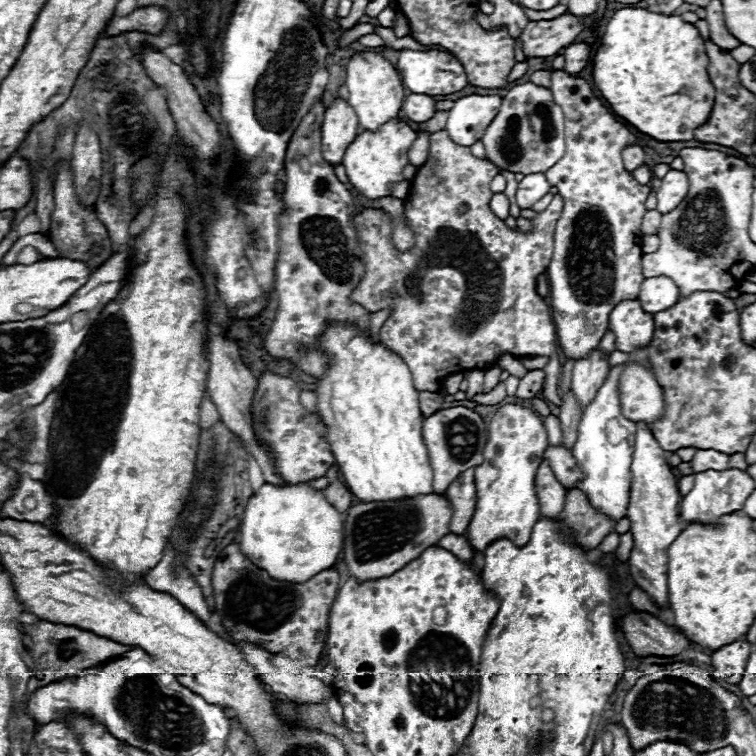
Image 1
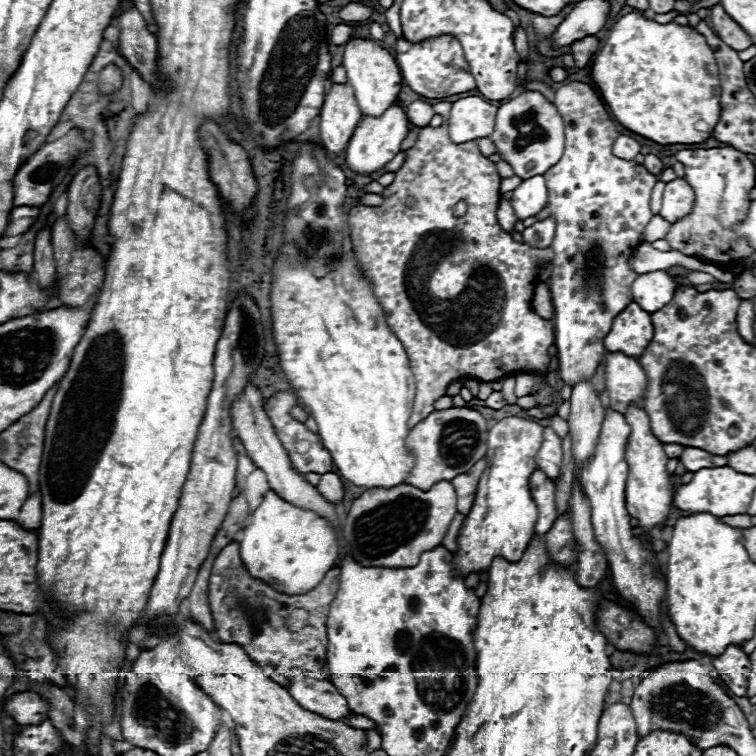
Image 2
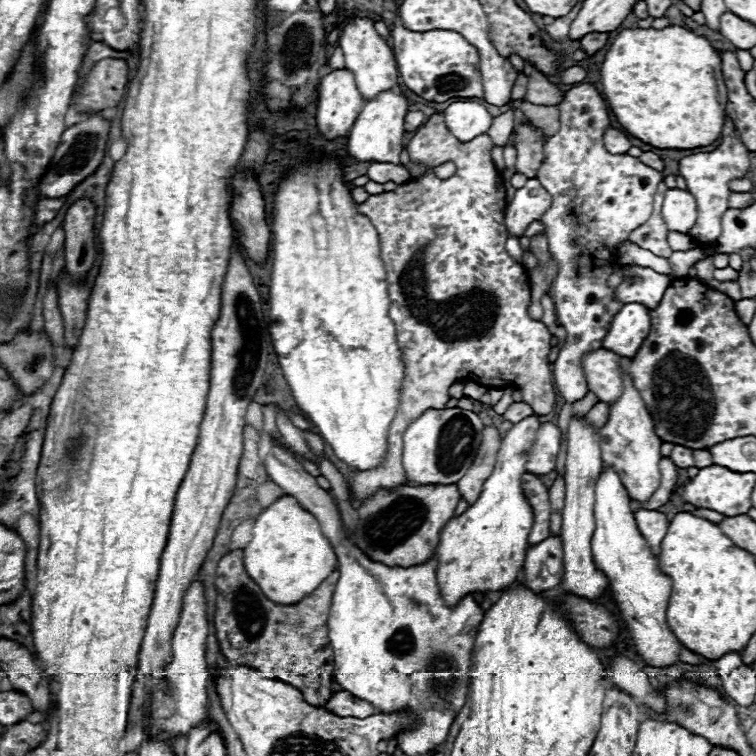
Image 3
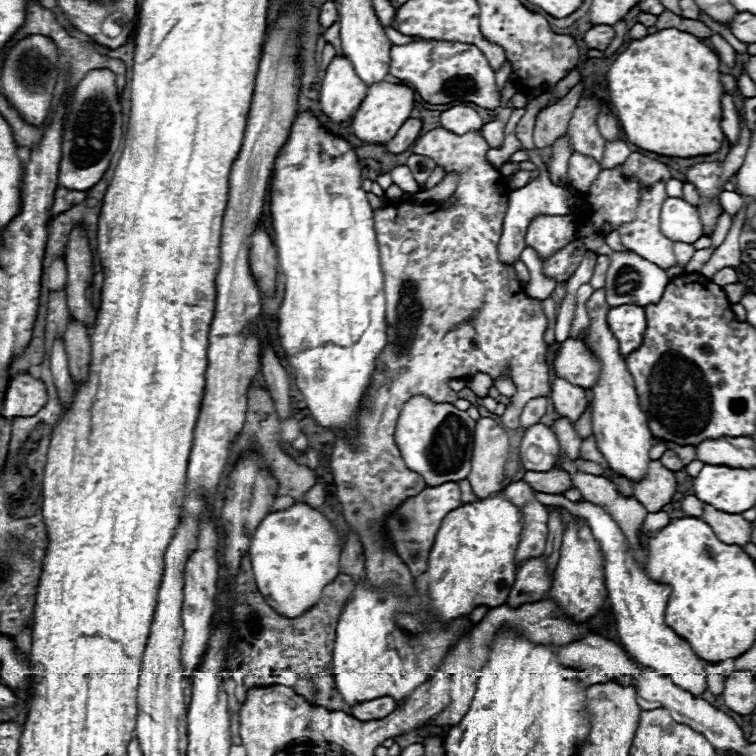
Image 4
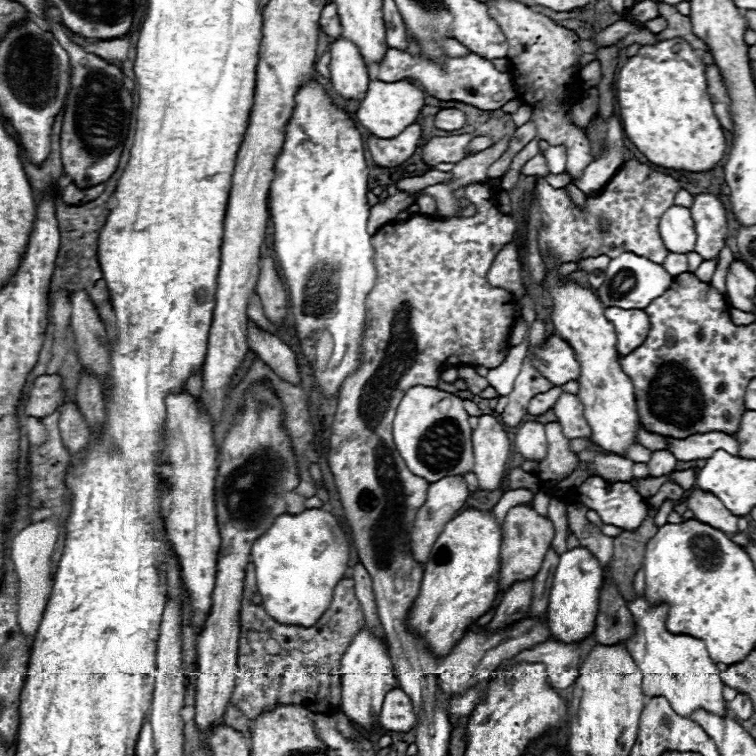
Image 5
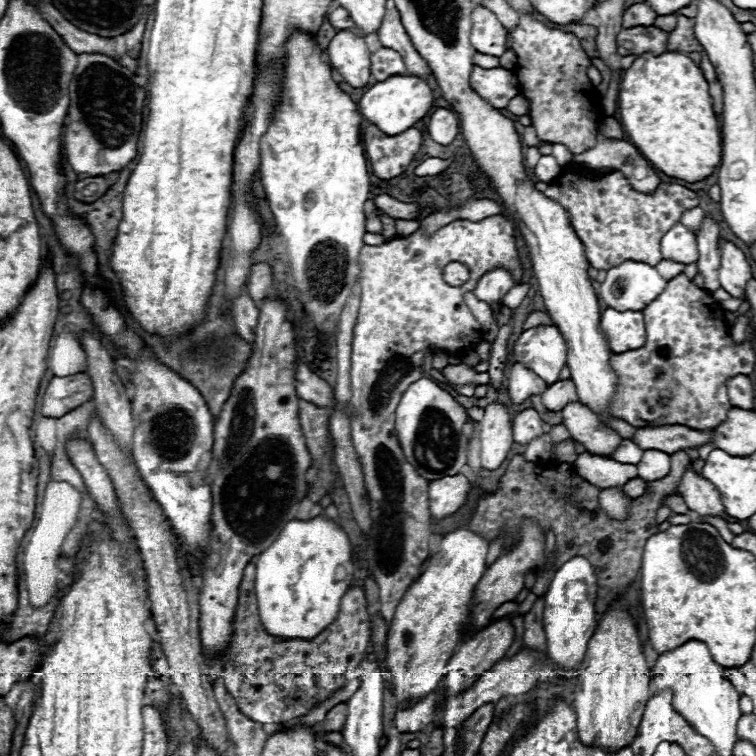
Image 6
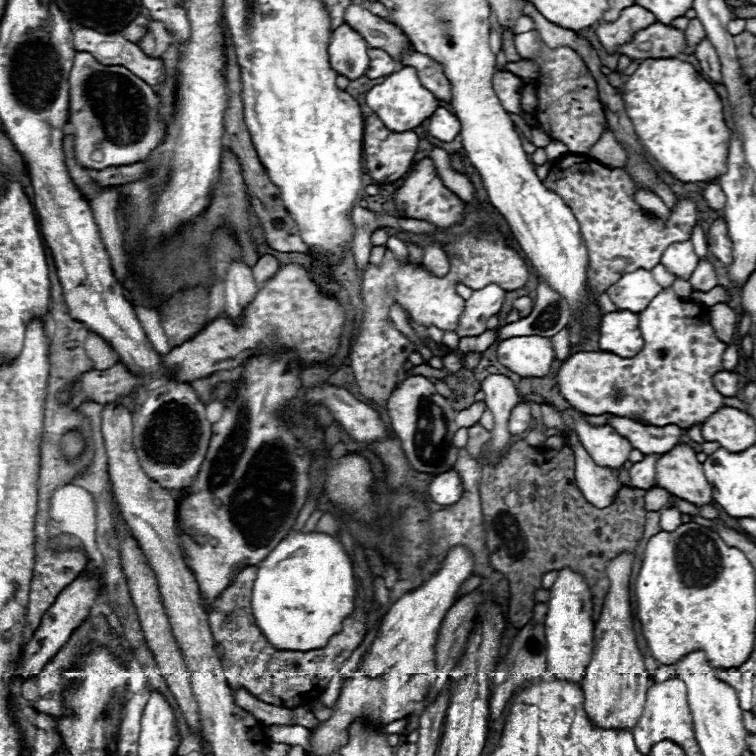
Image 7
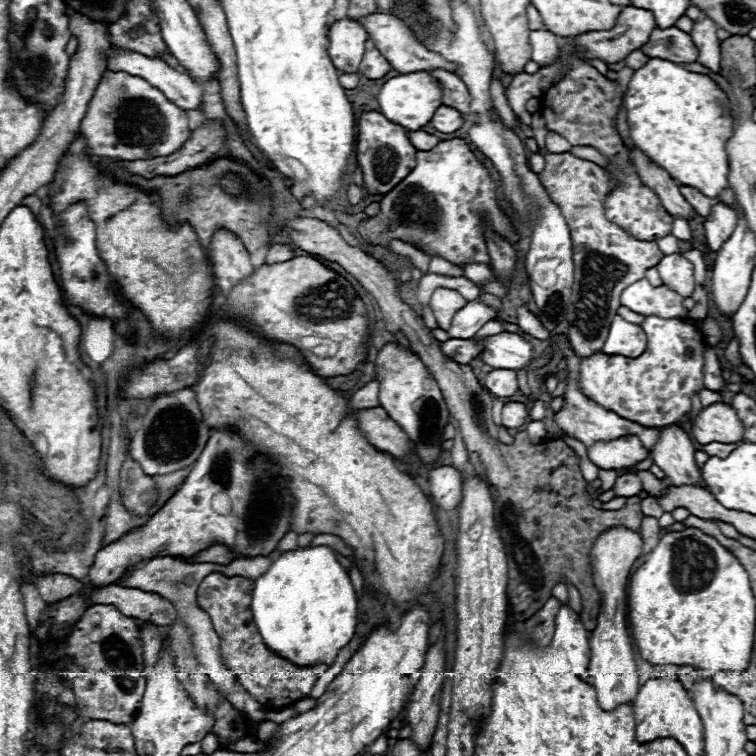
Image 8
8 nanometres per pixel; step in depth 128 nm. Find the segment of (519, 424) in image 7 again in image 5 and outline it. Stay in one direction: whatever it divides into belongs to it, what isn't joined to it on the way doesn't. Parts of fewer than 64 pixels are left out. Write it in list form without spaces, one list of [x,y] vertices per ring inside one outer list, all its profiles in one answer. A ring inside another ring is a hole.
[[[528,422],[518,428],[516,432],[516,450],[526,458],[534,462],[542,462],[546,458],[546,434],[544,434],[544,424],[540,422]]]

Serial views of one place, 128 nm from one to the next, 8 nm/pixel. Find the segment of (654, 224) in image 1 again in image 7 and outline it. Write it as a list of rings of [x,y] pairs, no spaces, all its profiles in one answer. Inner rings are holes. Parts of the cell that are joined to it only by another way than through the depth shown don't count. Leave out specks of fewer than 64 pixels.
[[[658,264],[658,266],[652,268],[652,276],[654,276],[654,280],[656,280],[660,286],[670,286],[670,284],[676,280],[676,276],[670,274],[662,264]]]

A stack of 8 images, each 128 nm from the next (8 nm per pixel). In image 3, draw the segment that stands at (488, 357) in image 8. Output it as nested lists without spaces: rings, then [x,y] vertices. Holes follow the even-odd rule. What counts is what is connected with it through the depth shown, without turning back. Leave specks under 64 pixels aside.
[[[600,348],[582,358],[588,390],[592,390],[602,402],[616,402],[624,390],[624,372],[628,372],[628,358]]]

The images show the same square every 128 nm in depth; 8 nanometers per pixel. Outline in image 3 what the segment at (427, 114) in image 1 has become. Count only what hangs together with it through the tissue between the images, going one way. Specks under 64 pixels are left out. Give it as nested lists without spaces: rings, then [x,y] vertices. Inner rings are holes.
[[[420,110],[408,112],[408,114],[406,114],[406,120],[404,120],[404,130],[406,130],[406,132],[416,130],[416,128],[420,128],[420,126],[424,124],[424,120],[426,120],[424,112],[420,112]]]

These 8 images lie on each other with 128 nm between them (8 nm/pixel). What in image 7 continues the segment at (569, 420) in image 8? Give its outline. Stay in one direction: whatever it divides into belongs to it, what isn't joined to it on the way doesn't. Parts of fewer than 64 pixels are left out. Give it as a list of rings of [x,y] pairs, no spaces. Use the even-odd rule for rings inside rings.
[[[614,416],[608,424],[642,454],[666,454],[682,436],[680,426],[644,426],[620,416]]]

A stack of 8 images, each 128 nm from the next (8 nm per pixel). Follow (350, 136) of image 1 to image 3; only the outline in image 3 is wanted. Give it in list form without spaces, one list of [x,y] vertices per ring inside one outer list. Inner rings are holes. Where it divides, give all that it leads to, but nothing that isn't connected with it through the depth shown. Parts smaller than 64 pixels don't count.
[[[332,70],[320,82],[316,106],[318,130],[326,140],[348,136],[352,124],[362,112],[364,98],[356,88],[354,76],[344,70]]]

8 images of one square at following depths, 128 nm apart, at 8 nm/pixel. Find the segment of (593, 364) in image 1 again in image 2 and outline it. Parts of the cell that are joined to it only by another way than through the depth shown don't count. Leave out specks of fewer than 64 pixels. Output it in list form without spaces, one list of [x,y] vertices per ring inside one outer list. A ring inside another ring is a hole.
[[[582,380],[572,388],[572,410],[570,410],[570,434],[572,434],[572,452],[576,458],[576,466],[592,456],[600,424],[602,424],[602,402],[594,392],[590,380]]]

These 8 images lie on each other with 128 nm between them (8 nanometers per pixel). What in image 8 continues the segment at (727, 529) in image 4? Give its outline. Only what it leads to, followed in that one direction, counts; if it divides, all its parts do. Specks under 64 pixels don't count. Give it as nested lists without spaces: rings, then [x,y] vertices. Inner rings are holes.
[[[672,424],[660,430],[660,442],[650,456],[672,486],[704,486],[694,452],[696,448],[690,436]]]

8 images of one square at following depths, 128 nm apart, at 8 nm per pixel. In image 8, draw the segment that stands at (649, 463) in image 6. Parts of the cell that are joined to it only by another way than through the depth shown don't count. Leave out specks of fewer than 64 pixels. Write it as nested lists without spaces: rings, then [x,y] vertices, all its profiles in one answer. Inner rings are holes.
[[[628,472],[628,474],[622,474],[616,478],[616,484],[614,484],[614,492],[616,496],[636,496],[638,492],[642,490],[642,480],[636,472]]]

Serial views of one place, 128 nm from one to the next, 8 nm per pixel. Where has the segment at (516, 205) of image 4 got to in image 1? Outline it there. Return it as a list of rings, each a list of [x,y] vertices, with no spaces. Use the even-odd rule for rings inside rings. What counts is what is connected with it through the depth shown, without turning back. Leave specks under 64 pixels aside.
[[[542,172],[538,174],[528,174],[520,180],[518,192],[516,192],[516,202],[520,208],[530,208],[536,200],[540,200],[546,192],[550,192],[550,184]]]

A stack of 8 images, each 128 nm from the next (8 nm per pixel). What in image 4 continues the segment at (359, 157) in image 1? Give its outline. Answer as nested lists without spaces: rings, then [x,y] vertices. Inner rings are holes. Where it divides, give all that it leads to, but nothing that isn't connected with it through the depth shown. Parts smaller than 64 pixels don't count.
[[[380,82],[368,88],[368,94],[362,102],[362,106],[356,110],[352,120],[352,130],[356,138],[360,138],[366,144],[388,144],[398,128],[410,118],[410,112],[414,108],[414,90],[402,84],[390,84]],[[396,166],[392,170],[392,180],[394,180],[394,184],[398,184],[402,188],[402,192],[408,192],[408,194],[420,192],[418,182],[412,178],[410,168],[406,168],[406,166]]]

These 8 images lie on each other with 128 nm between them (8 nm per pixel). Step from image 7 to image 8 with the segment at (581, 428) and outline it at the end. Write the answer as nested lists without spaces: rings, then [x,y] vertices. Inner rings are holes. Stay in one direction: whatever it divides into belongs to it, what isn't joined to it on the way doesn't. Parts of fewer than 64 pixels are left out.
[[[634,436],[614,438],[610,442],[596,442],[594,446],[590,446],[588,458],[598,468],[620,470],[620,468],[628,468],[628,466],[648,458],[648,450]]]

